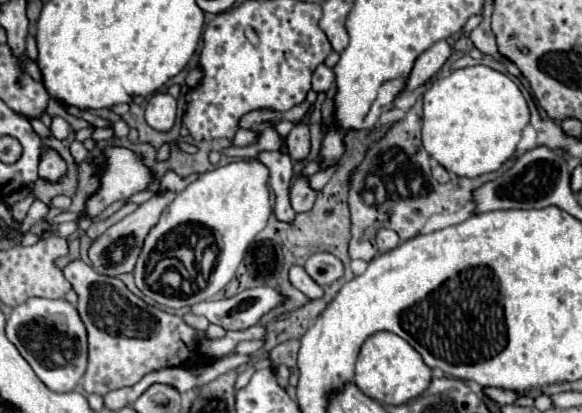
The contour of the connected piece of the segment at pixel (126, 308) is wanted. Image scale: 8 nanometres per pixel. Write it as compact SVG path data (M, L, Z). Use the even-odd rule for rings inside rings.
M72 261L70 265L66 265L64 277L78 293L78 313L88 329L88 369L82 379L86 393L106 395L108 391L138 383L150 371L186 365L186 361L188 367L204 365L216 357L230 355L240 341L262 339L266 333L260 325L254 325L246 331L228 331L226 337L208 341L204 339L204 333L188 327L182 317L146 305L140 297L130 293L118 277L112 279L108 275L100 275L92 271L92 267L88 267L84 261Z

